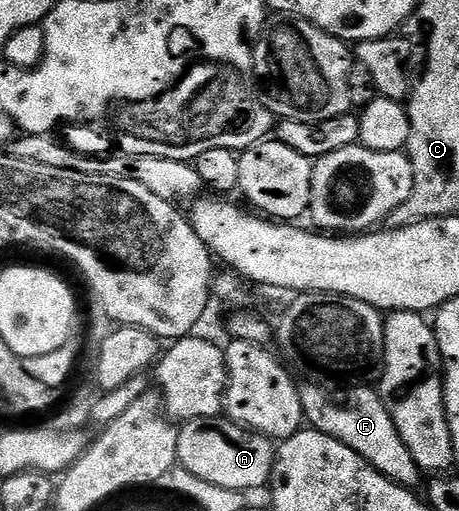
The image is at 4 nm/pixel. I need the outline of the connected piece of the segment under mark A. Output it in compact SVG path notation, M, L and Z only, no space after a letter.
M226 417L192 419L179 427L177 463L189 469L193 477L209 481L209 485L250 493L270 484L276 450L276 444L266 435L250 431L247 427L239 427Z

